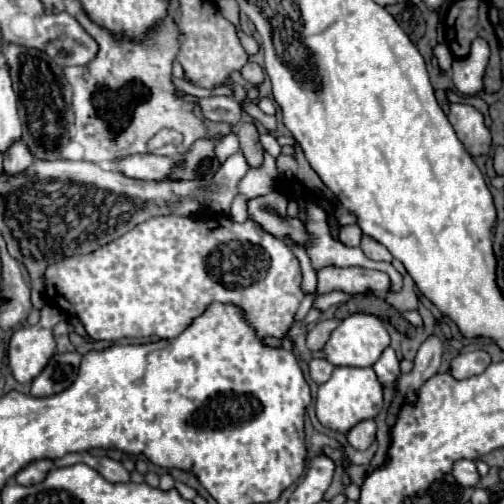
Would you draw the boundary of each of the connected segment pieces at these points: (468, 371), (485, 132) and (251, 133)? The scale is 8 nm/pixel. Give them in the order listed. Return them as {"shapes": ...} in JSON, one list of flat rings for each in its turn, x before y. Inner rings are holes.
{"shapes":[[[471,351,471,353,461,353,457,355,451,365,449,365,449,373,453,379,467,379,473,375,483,373,491,363,491,357,487,351]],[[451,103,449,105,449,121,469,155,477,157,477,155,489,153,491,135,489,135,489,129,485,127,483,115,475,107]],[[241,123,239,131,239,141,241,141,241,151,247,157,247,163,251,167,259,167,263,163,263,147,259,143,259,133,253,123]]]}

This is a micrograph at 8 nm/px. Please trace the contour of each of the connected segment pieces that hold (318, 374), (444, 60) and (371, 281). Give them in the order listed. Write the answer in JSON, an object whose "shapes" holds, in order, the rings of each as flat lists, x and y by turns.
{"shapes":[[[311,359,311,361,309,361,309,377,311,377,317,385,325,383,325,381,331,377,333,369,335,369,335,367,333,367,327,359]],[[440,43,435,47,435,57,439,61,439,67,441,71,447,71,451,67,451,63,454,61,454,56,451,53,449,46,444,43]],[[347,267,347,269,323,269,317,273,319,285,317,293,343,291,347,295,357,295,365,291,387,293,391,289,391,279,383,271,369,271,363,267]]]}

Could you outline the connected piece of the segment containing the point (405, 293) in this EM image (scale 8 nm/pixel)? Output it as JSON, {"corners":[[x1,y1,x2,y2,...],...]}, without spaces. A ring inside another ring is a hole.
{"corners":[[401,289,401,291,397,291,397,293,387,293,385,295,385,301,389,303,389,305,393,305,397,311,413,311,413,309,417,309,417,305,419,305,419,299,417,299,417,295,415,295,415,291,413,289]]}

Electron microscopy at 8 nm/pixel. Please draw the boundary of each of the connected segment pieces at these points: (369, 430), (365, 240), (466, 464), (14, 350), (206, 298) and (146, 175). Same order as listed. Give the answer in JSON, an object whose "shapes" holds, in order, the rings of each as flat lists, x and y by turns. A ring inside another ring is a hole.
{"shapes":[[[361,421,347,431,347,441,355,449,367,449,375,441,375,421]],[[363,235,363,237,361,237,361,249,363,249,363,253,365,253,369,259,375,259,375,261,391,261,391,259,393,259,391,253,389,253,379,241,375,241,375,239,369,237,369,235]],[[459,459,459,461,455,461,451,475,453,475,455,481,457,481,459,485,463,485,463,487,473,487,473,485,477,485,477,481,479,481,479,473,477,473,477,469,475,469,475,463,469,461,469,459]],[[45,311,37,325,27,325,13,333,9,343,9,365,19,383,31,383,55,355,53,325,59,319,59,311]],[[211,213,211,215,203,215,203,217,197,217,197,215,191,215,191,217,181,217,181,215,151,217,151,219,135,225,131,231,127,231,119,239,99,247,93,253,65,257,65,259,49,265,47,271,45,271,45,293,43,293,43,299,45,299,47,305,51,305,51,307,55,307,55,309,59,309,59,311,63,311,71,317,81,319,81,323,85,325,85,331,97,341,117,341,117,339,123,339,123,337,153,337,153,335,159,337,159,339,175,339,177,335,181,335,191,325,191,321,195,317,203,315,211,303,231,303,231,305,239,307,241,313,243,313,243,319,249,323,251,329,255,329,257,337,261,337,261,339,265,339,265,337,283,339,293,325,293,315,297,311,299,303,303,301,303,297,305,295,301,291,299,261,287,249,287,245,281,239,267,233,259,223,255,223,251,219,247,219,243,223,237,223,237,221,231,221,229,215,221,215,221,213]],[[127,155,117,159,117,169,139,181,159,181,167,177,167,169,175,165,179,157,155,157,155,155]]]}

